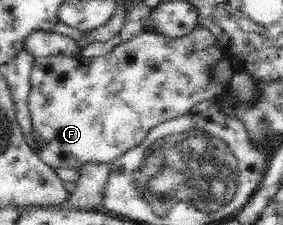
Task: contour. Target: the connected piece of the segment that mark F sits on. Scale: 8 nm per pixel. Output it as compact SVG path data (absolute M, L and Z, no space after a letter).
M198 24L190 34L178 37L177 39L157 35L156 33L142 32L137 34L132 40L120 43L108 54L95 59L82 58L81 56L74 58L64 55L34 59L29 80L31 84L29 90L29 113L33 126L33 133L37 140L36 154L53 169L57 169L58 167L79 169L86 163L111 163L125 152L128 152L131 148L138 146L138 144L144 140L148 132L155 126L166 122L168 119L178 118L186 114L193 106L201 102L222 96L222 94L226 92L228 84L221 83L213 77L213 70L222 58L225 57L220 42L216 40L216 37L208 28Z

